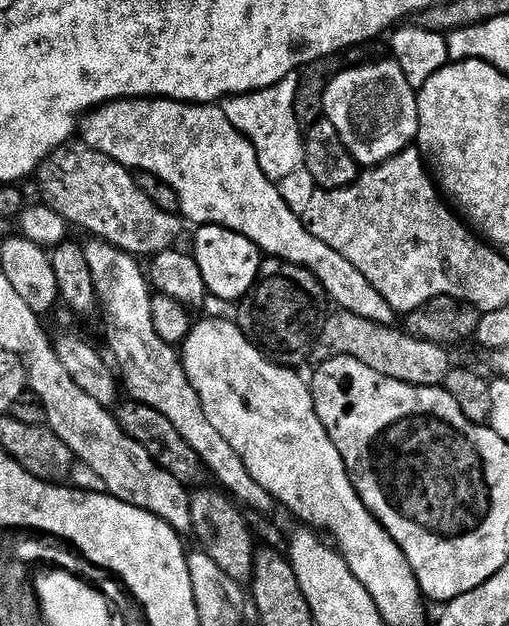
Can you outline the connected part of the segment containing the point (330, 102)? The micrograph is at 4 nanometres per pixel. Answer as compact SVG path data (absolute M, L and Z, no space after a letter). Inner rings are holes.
M394 60L370 64L353 64L342 74L328 79L323 95L323 114L328 122L335 124L335 132L343 140L343 144L351 152L358 167L378 166L399 152L410 149L416 143L419 132L419 112L417 111L418 91L404 78L403 69Z

